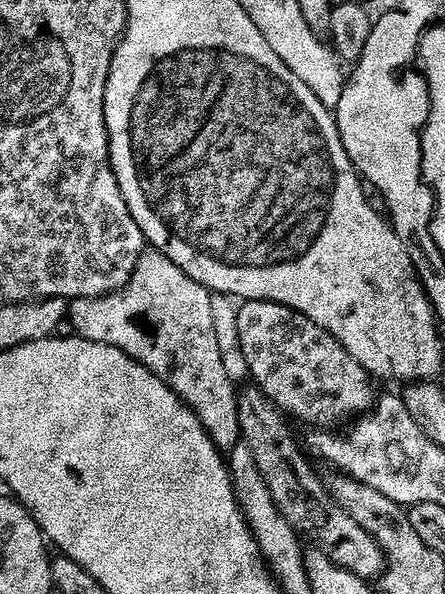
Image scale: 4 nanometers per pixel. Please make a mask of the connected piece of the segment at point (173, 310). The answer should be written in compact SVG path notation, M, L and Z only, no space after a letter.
M146 252L136 264L130 283L117 294L106 294L103 298L73 299L68 306L68 322L74 325L73 333L77 337L98 342L102 346L120 348L120 352L152 371L176 397L190 407L203 426L215 428L230 425L230 428L234 428L238 424L238 394L226 371L226 362L222 359L218 326L214 323L213 300L211 291L176 268L172 260L157 252Z

